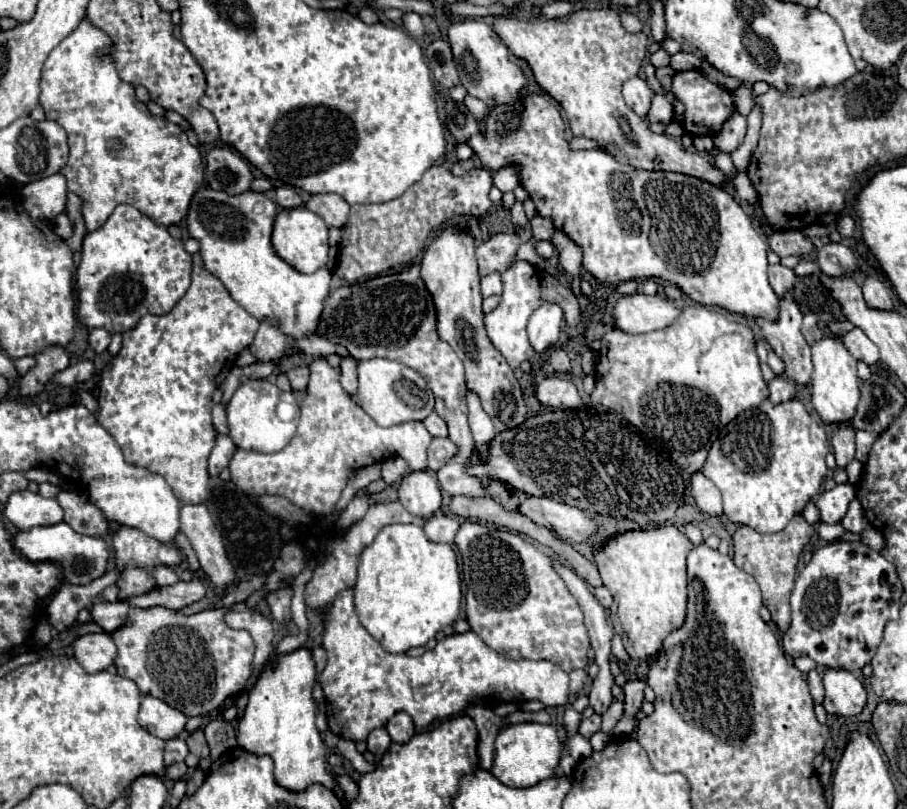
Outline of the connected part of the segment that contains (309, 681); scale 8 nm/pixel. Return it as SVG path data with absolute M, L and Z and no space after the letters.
M297 649L279 659L275 669L263 669L257 683L249 689L249 703L239 721L239 747L253 755L269 755L275 763L275 781L287 791L305 791L311 783L333 785L327 775L325 743L315 727L315 699L311 695L315 679L313 657L307 649Z

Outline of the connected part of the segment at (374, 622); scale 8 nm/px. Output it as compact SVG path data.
M387 525L375 541L363 549L357 565L355 611L361 625L389 651L405 653L413 647L423 647L443 627L455 623L461 611L461 579L453 549L445 543L433 543L425 537L419 525Z

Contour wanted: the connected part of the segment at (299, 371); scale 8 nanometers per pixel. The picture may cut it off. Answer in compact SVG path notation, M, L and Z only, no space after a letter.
M293 367L287 373L287 377L291 381L293 391L303 391L307 387L307 381L309 381L309 367Z

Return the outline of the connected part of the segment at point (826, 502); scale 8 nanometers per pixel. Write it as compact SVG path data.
M849 483L835 485L831 491L819 493L815 505L821 513L821 521L829 523L829 525L839 523L845 517L853 497L855 497L855 487L849 485Z

